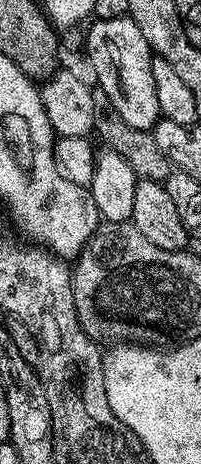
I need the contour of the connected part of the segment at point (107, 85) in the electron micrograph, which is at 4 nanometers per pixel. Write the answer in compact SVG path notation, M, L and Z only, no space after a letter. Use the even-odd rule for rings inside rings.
M129 16L94 19L88 28L85 48L89 51L89 64L97 75L96 87L101 88L107 98L111 98L111 106L119 110L127 126L135 126L135 130L144 132L150 131L161 119L161 111L155 95L155 77L151 74L155 57L147 38L143 38L139 26L135 26Z

